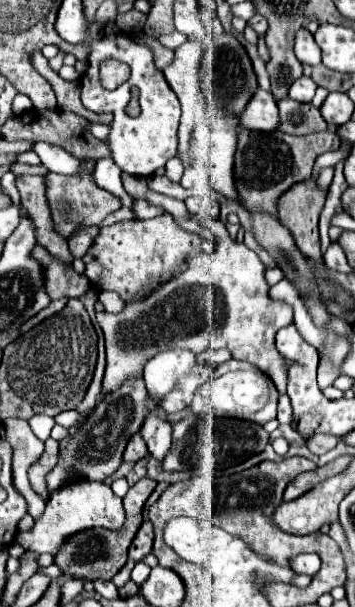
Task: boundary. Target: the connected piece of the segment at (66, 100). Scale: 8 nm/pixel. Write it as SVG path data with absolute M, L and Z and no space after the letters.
M35 53L33 63L35 63L35 69L51 83L51 87L53 87L53 91L57 95L57 103L59 103L61 111L71 111L71 113L77 113L77 115L93 121L93 123L101 123L99 115L95 115L93 111L87 111L83 107L83 103L79 99L79 81L77 79L75 81L61 79L59 73L49 67L49 61L41 53Z

